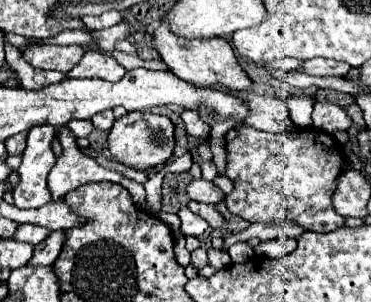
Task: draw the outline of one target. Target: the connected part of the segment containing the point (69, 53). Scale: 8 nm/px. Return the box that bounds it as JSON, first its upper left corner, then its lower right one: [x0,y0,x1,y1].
[22,44,84,72]

